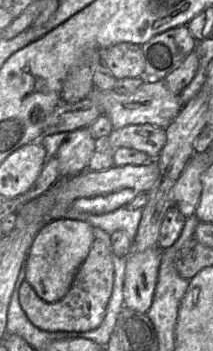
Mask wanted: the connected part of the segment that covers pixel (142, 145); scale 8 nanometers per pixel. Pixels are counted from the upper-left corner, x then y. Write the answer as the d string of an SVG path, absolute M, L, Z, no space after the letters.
M151 124L128 125L112 130L110 135L99 141L100 149L113 151L117 148L132 148L157 158L166 142L165 128Z

